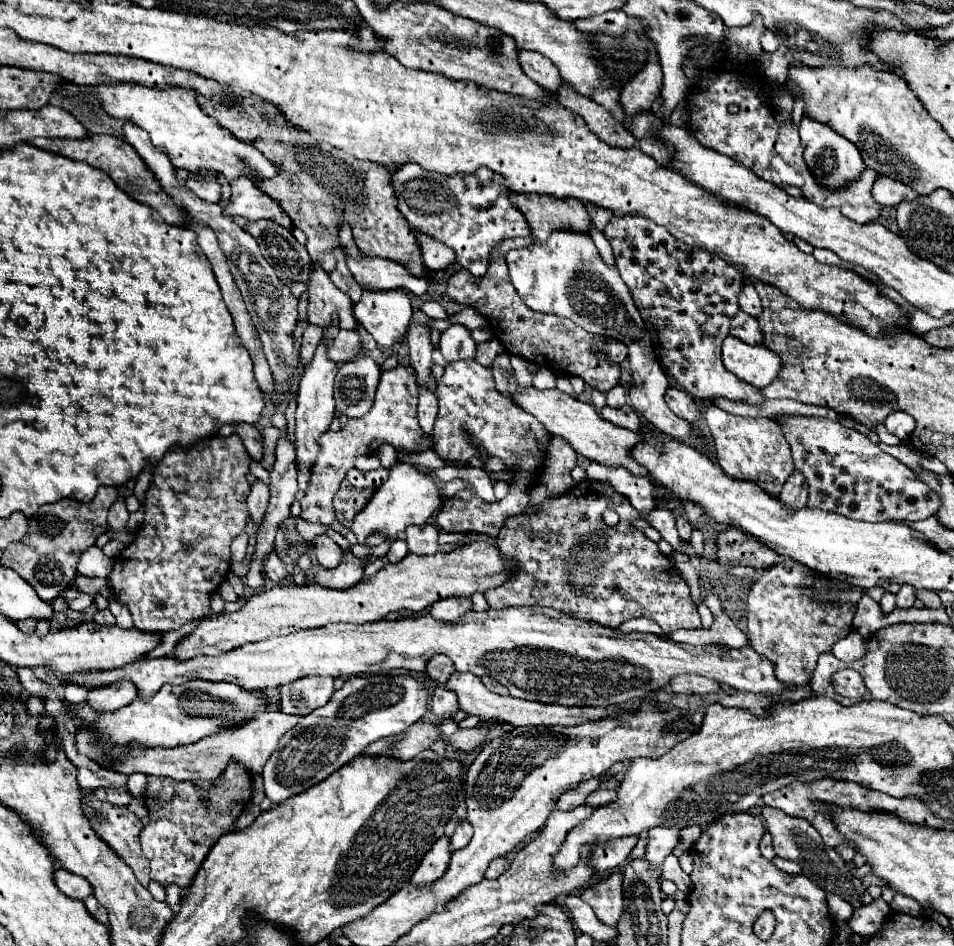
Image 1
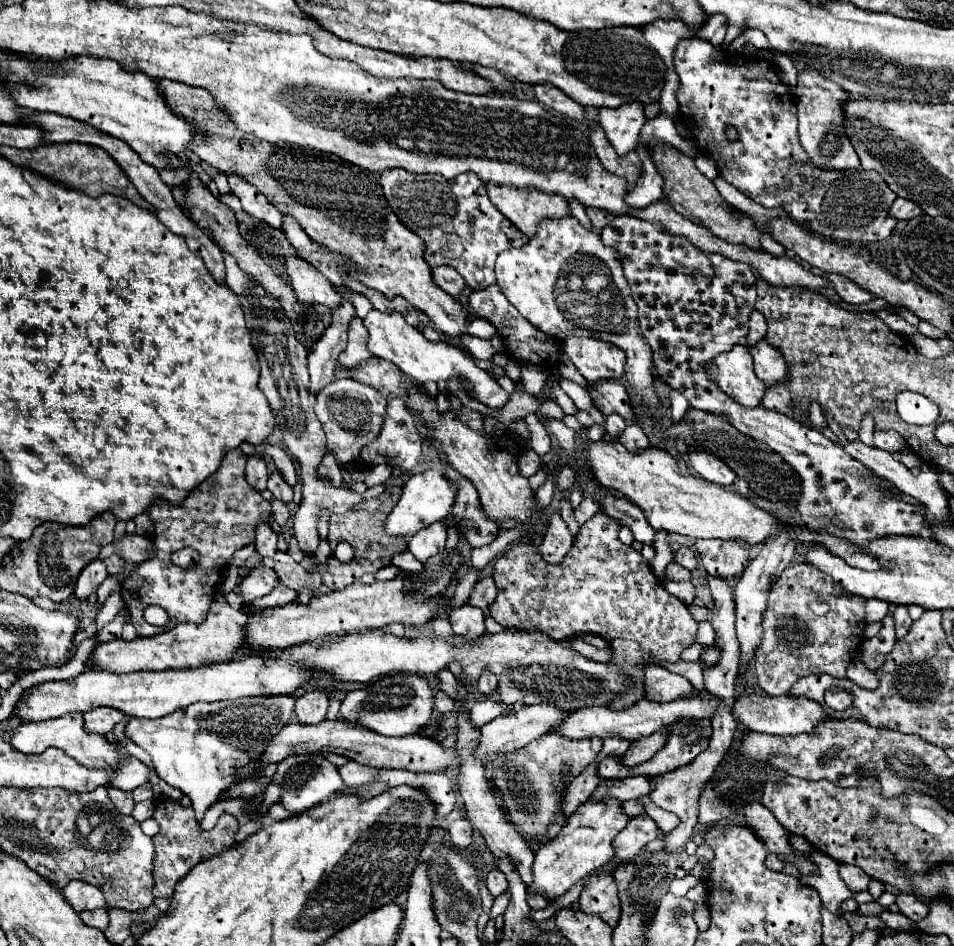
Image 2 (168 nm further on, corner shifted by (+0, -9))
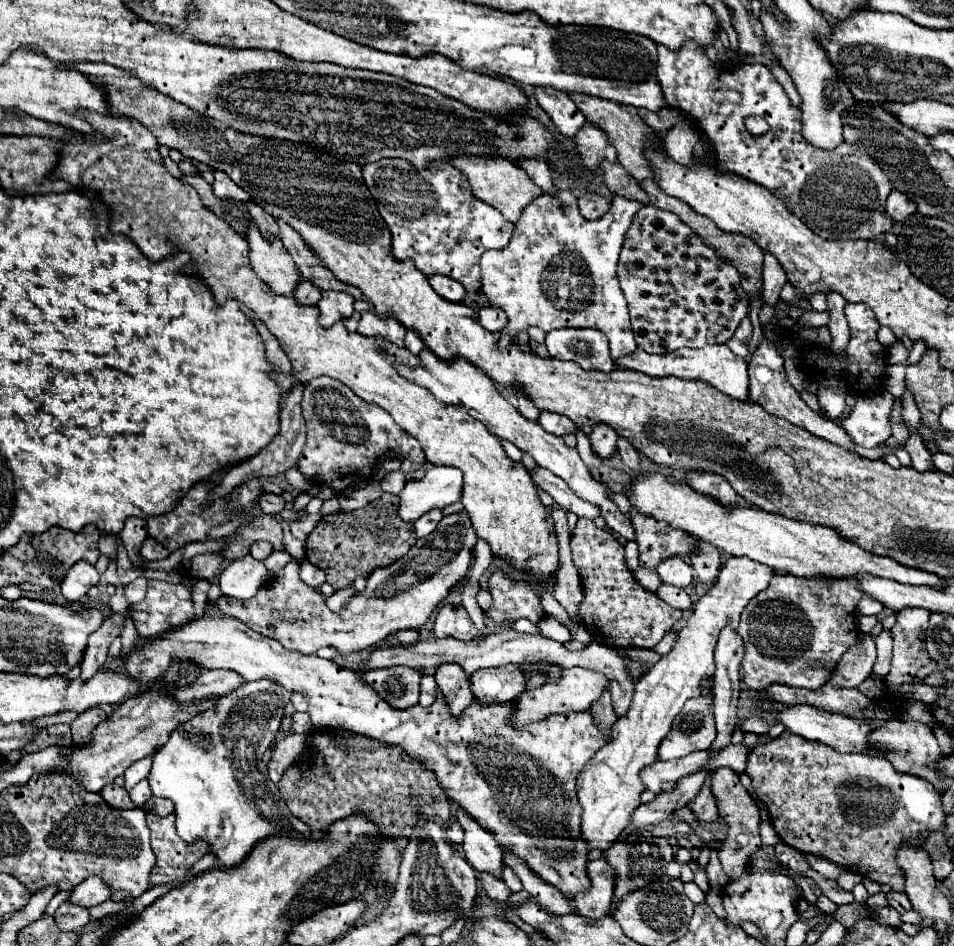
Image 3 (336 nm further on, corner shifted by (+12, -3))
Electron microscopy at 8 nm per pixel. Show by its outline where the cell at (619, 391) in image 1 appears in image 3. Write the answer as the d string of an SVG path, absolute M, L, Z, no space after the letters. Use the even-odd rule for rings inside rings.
M595 425L593 433L589 435L591 449L599 459L609 459L617 451L617 433L609 425Z

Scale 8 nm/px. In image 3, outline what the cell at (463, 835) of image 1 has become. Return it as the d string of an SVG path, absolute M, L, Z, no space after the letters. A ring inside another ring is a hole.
M457 821L449 823L449 825L445 825L443 837L445 837L445 841L449 841L449 843L455 843L455 845L459 845L459 843L463 841L463 827L461 827L461 825L457 823Z

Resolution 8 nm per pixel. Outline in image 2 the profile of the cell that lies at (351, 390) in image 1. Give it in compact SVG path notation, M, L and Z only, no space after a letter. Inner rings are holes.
M351 377L337 379L327 385L317 395L315 415L323 423L323 431L327 435L327 449L333 449L337 455L337 463L361 463L361 447L373 441L379 435L387 401L375 387L359 383Z

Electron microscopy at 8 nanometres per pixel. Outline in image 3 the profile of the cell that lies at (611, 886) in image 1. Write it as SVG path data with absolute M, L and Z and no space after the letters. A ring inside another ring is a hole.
M595 859L587 863L587 873L591 879L591 889L575 897L575 909L579 915L589 919L601 919L609 913L615 889L615 869L607 859Z

